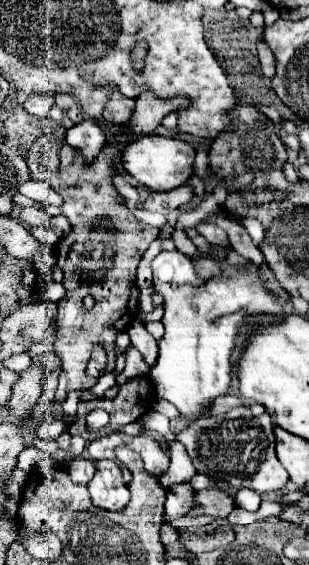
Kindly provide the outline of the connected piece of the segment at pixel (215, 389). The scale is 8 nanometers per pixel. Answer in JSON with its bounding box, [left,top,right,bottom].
[150,251,284,421]

